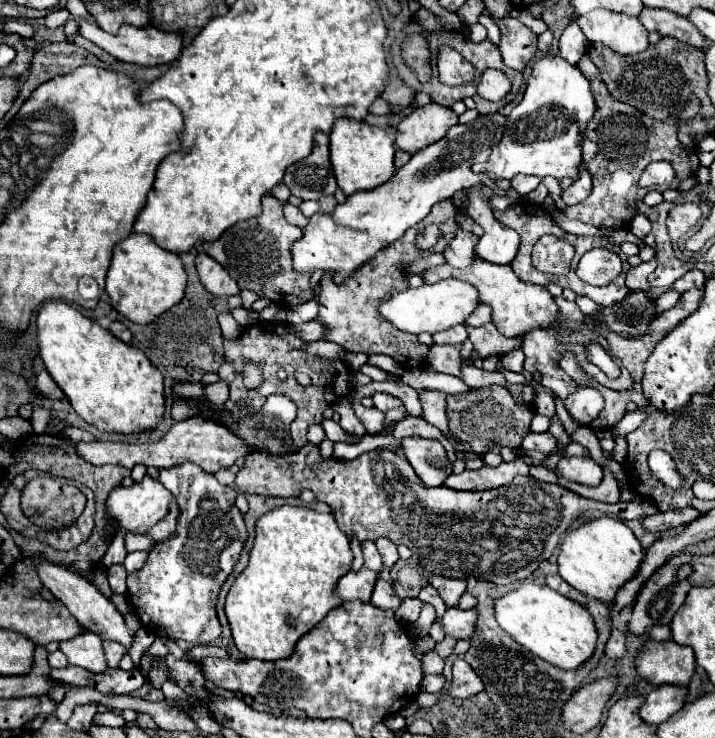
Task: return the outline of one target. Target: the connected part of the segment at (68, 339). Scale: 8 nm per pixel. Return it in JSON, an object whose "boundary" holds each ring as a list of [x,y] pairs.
{"boundary":[[[47,302],[39,310],[37,336],[41,360],[87,424],[117,434],[149,432],[161,424],[165,412],[163,376],[143,350],[121,342],[67,302]]]}

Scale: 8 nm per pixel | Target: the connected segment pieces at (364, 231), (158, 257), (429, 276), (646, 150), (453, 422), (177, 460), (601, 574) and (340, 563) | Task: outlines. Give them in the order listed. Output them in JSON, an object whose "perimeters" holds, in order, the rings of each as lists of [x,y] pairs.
{"perimeters":[[[[493,112],[493,114],[485,114],[479,116],[477,120],[461,126],[453,126],[447,136],[423,150],[419,150],[417,154],[411,156],[411,160],[399,168],[395,172],[395,176],[381,184],[379,188],[373,190],[363,190],[363,192],[355,192],[351,194],[345,204],[337,204],[333,214],[313,214],[309,218],[309,224],[303,230],[303,238],[297,240],[291,248],[293,254],[293,268],[299,272],[315,272],[315,270],[333,270],[335,272],[335,280],[347,280],[359,266],[363,266],[365,262],[369,262],[379,250],[387,248],[389,244],[393,244],[397,238],[401,238],[405,234],[407,228],[419,224],[433,208],[433,204],[451,198],[455,192],[465,190],[469,186],[477,186],[477,184],[487,184],[491,186],[491,178],[487,174],[475,174],[471,170],[471,166],[475,162],[485,162],[489,158],[491,146],[497,142],[497,138],[503,138],[503,130],[505,130],[505,122],[507,116],[501,112]]],[[[129,234],[125,242],[119,242],[115,246],[105,290],[111,298],[111,306],[121,316],[135,324],[149,324],[179,304],[179,300],[185,296],[185,284],[187,274],[177,254],[159,248],[151,236]]],[[[475,258],[475,262],[463,270],[443,264],[437,268],[429,268],[423,274],[423,280],[429,284],[435,284],[437,280],[447,280],[447,278],[457,278],[457,280],[465,280],[465,282],[473,284],[479,290],[479,300],[485,304],[491,304],[493,324],[507,338],[525,336],[527,332],[537,330],[537,328],[551,330],[557,320],[558,307],[553,296],[547,292],[547,288],[519,280],[517,274],[511,270],[511,266],[493,266],[481,258]]],[[[587,54],[577,62],[577,68],[583,72],[585,78],[589,78],[591,92],[595,96],[595,116],[591,124],[585,128],[583,136],[583,162],[587,164],[587,170],[593,176],[593,192],[581,204],[569,206],[565,210],[565,216],[593,226],[609,226],[609,228],[627,226],[629,220],[633,218],[635,204],[641,202],[643,196],[651,190],[639,186],[639,178],[651,162],[657,160],[669,162],[677,178],[685,180],[695,174],[695,170],[699,168],[699,160],[691,148],[685,148],[677,140],[675,120],[667,122],[649,120],[649,116],[615,100],[605,88],[599,70],[595,68],[595,64]]],[[[487,386],[463,394],[449,394],[447,396],[447,418],[449,418],[449,430],[455,432],[463,442],[471,442],[475,438],[483,438],[485,446],[483,452],[487,450],[489,444],[503,444],[513,450],[521,448],[523,438],[529,434],[529,426],[533,420],[535,412],[517,402],[511,392],[503,386]]],[[[189,418],[183,422],[175,422],[171,430],[161,438],[159,442],[149,442],[149,444],[123,444],[123,442],[79,442],[77,452],[83,456],[83,460],[103,466],[103,464],[119,464],[125,468],[133,468],[135,464],[143,466],[155,466],[155,468],[173,468],[181,466],[185,462],[193,462],[201,466],[205,472],[215,474],[221,468],[231,468],[237,458],[247,456],[253,452],[249,444],[245,444],[237,434],[233,434],[221,420],[215,418]]],[[[603,516],[593,522],[587,522],[579,530],[569,532],[561,544],[557,562],[559,562],[559,574],[567,584],[571,584],[575,590],[583,592],[589,598],[611,604],[617,592],[631,578],[635,578],[643,562],[643,556],[645,550],[635,538],[635,534],[623,522]]],[[[307,506],[275,508],[257,520],[255,532],[249,566],[231,586],[225,612],[239,652],[247,658],[275,662],[289,658],[297,640],[329,610],[341,606],[335,588],[337,580],[351,570],[353,552],[333,514],[321,514]]]]}

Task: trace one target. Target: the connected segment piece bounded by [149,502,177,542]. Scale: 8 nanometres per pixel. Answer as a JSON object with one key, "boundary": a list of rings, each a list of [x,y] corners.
{"boundary":[[[171,502],[171,512],[165,516],[165,520],[159,520],[153,528],[151,528],[151,536],[155,538],[155,542],[157,540],[165,540],[165,538],[169,538],[169,536],[173,536],[175,534],[175,522],[177,522],[177,504],[175,502]]]}

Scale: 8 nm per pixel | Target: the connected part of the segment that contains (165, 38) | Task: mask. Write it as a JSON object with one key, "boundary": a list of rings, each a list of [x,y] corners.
{"boundary":[[[87,20],[79,22],[79,34],[87,40],[91,40],[93,44],[97,44],[99,48],[103,48],[107,54],[111,54],[113,58],[121,60],[121,62],[131,62],[137,66],[159,66],[159,64],[169,64],[173,62],[183,48],[183,40],[181,40],[181,32],[161,32],[159,28],[153,26],[145,26],[145,28],[135,28],[135,26],[123,26],[119,30],[119,34],[107,34],[105,30],[101,30],[97,24],[91,24]]]}

